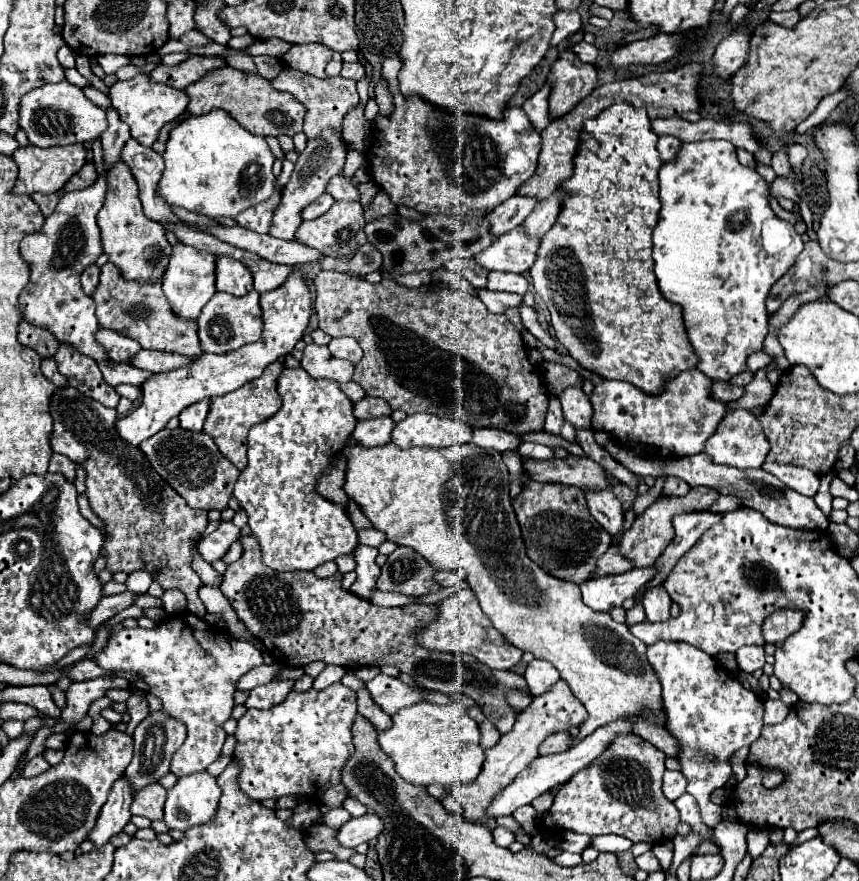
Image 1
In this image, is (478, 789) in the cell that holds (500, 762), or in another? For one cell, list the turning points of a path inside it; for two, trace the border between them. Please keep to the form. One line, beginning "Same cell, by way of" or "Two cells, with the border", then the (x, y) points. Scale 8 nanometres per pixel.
Same cell, by way of (491, 777)

